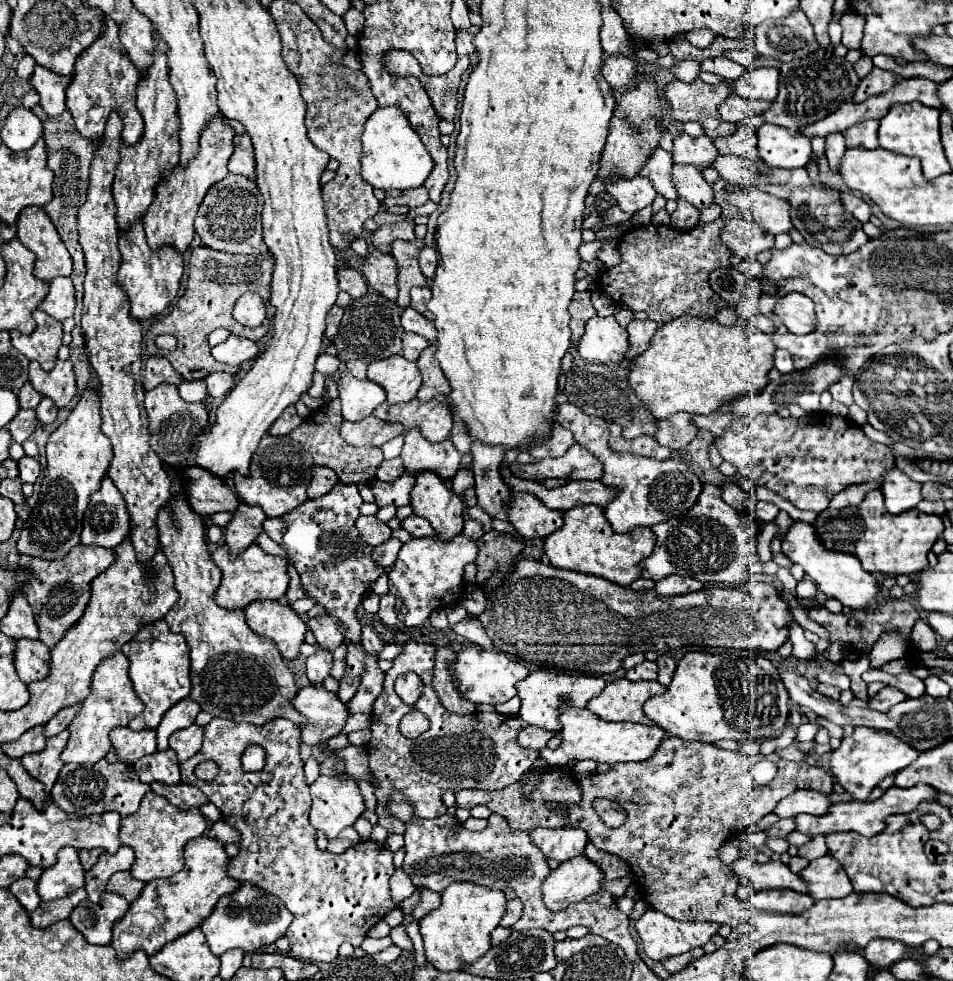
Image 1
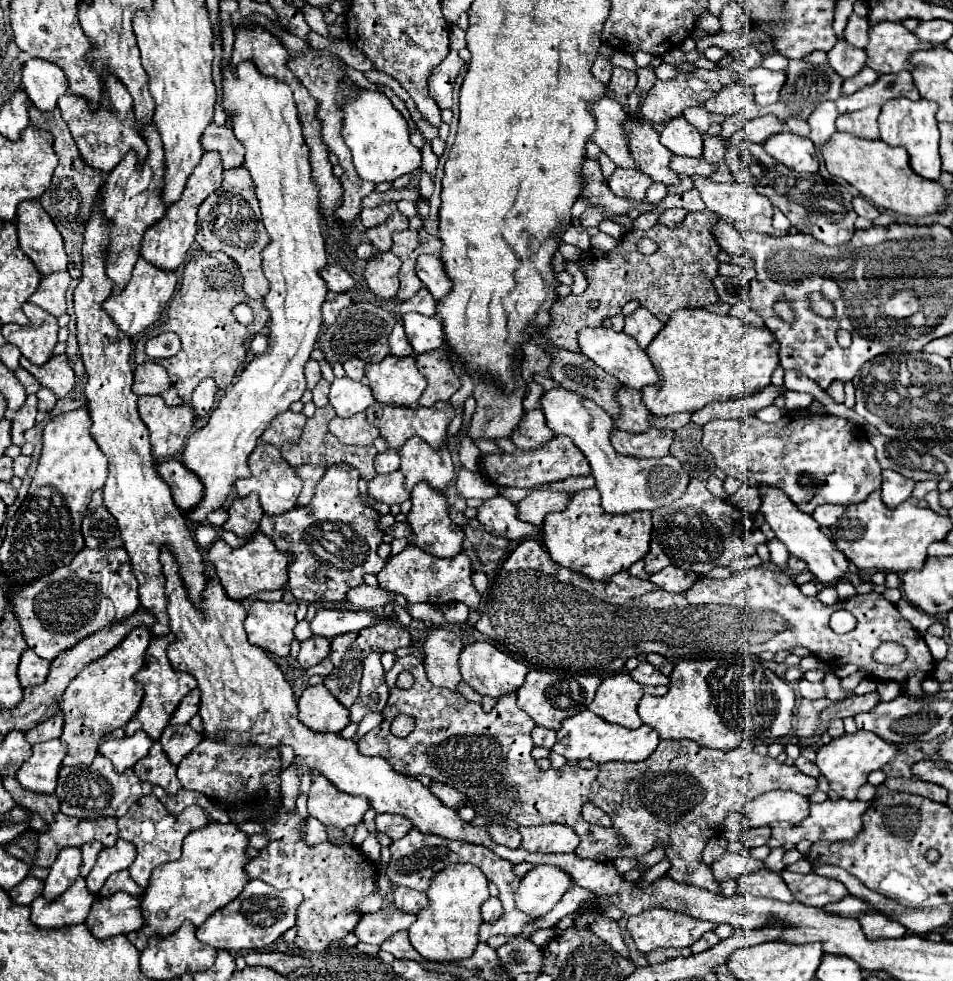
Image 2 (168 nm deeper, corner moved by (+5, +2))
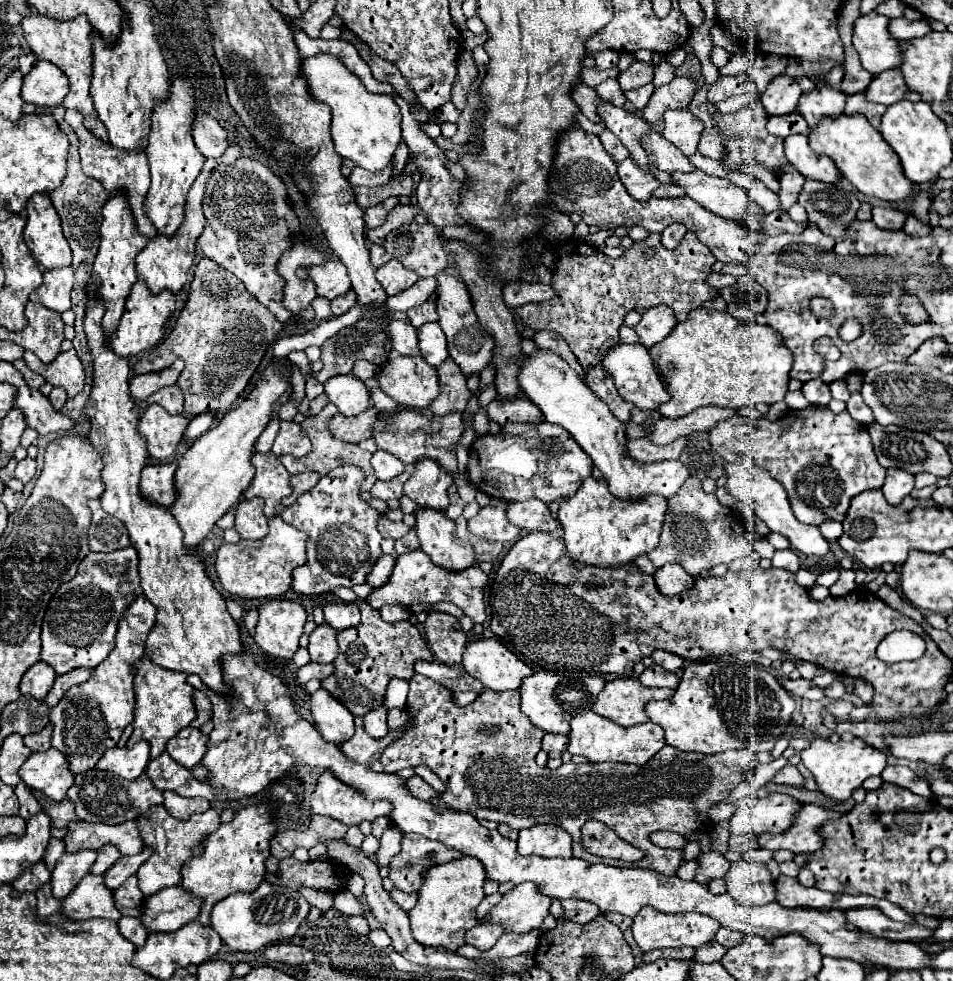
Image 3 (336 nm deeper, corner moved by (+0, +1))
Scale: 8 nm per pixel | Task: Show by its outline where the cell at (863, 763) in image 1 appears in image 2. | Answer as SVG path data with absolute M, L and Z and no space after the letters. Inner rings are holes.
M856 731L856 733L846 733L838 739L832 739L828 745L822 745L816 753L816 765L820 773L828 779L830 789L834 789L844 799L854 801L858 795L858 789L866 783L868 775L876 769L882 769L896 755L898 755L898 747L880 739L876 733Z

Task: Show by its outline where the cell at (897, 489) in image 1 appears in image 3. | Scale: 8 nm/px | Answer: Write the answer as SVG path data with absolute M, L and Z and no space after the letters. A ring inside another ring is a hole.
M889 468L883 484L883 494L889 504L899 504L913 490L913 474L899 468Z

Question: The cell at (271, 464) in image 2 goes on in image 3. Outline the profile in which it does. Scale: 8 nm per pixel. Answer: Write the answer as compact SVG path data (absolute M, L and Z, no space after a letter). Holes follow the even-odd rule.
M255 452L251 458L251 464L255 466L255 476L249 484L249 488L243 492L245 498L263 498L265 500L265 516L271 518L277 512L277 506L281 504L281 498L291 494L289 486L289 472L279 464L275 454L259 454Z

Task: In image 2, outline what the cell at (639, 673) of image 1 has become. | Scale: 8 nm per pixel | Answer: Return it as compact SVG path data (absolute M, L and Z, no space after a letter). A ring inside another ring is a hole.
M640 663L634 671L630 671L630 675L642 683L642 685L668 685L668 677L664 677L656 667L652 667L650 663Z

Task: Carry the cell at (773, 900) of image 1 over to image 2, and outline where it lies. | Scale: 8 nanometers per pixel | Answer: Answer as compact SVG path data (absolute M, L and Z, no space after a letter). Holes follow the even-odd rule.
M758 871L758 873L746 873L738 879L738 893L750 895L750 897L768 897L792 903L794 895L790 895L790 889L786 883L782 883L780 873L770 871Z

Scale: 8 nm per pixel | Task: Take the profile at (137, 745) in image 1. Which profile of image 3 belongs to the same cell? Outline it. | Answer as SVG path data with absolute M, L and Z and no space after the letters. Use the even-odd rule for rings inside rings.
M141 740L133 748L111 748L103 754L99 764L95 764L97 770L113 772L125 780L135 780L143 774L149 762L149 748L147 742Z

